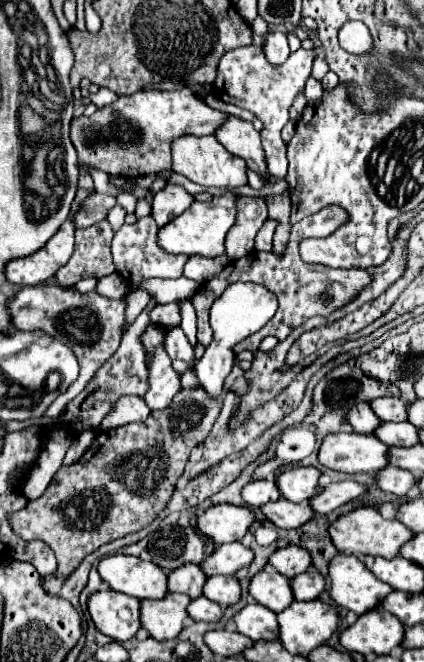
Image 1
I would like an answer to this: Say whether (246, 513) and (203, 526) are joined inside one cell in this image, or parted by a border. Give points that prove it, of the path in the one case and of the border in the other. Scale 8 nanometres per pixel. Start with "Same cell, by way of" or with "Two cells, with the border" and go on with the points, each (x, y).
Same cell, by way of (224, 525)

